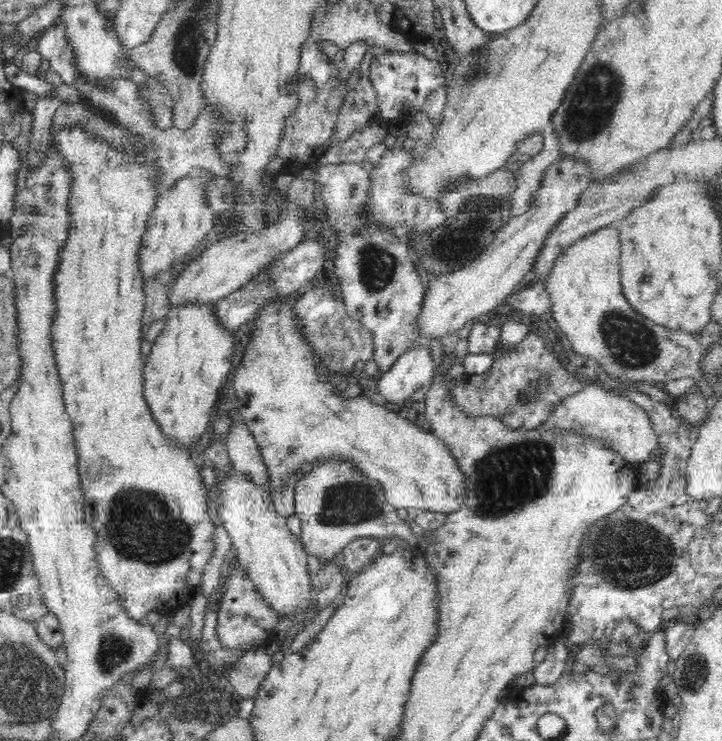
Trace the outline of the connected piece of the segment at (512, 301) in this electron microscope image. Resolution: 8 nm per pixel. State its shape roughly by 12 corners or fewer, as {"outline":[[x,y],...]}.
{"outline":[[542,280],[505,298],[503,306],[528,314],[548,314]]}

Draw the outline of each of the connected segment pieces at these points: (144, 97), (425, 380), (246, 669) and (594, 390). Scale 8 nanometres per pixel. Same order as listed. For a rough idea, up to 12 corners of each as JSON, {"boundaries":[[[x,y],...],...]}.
{"boundaries":[[[160,75],[137,85],[153,130],[175,127],[176,99]],[[412,347],[380,373],[378,390],[404,405],[431,385],[436,361],[429,347]],[[250,648],[229,681],[243,699],[254,696],[273,667],[265,648]],[[598,383],[546,426],[602,437],[635,467],[658,460],[646,407]]]}

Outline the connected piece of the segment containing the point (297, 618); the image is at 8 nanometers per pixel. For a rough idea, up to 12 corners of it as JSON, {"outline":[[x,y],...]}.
{"outline":[[236,472],[218,516],[278,620],[320,614],[310,553],[272,496]]}

